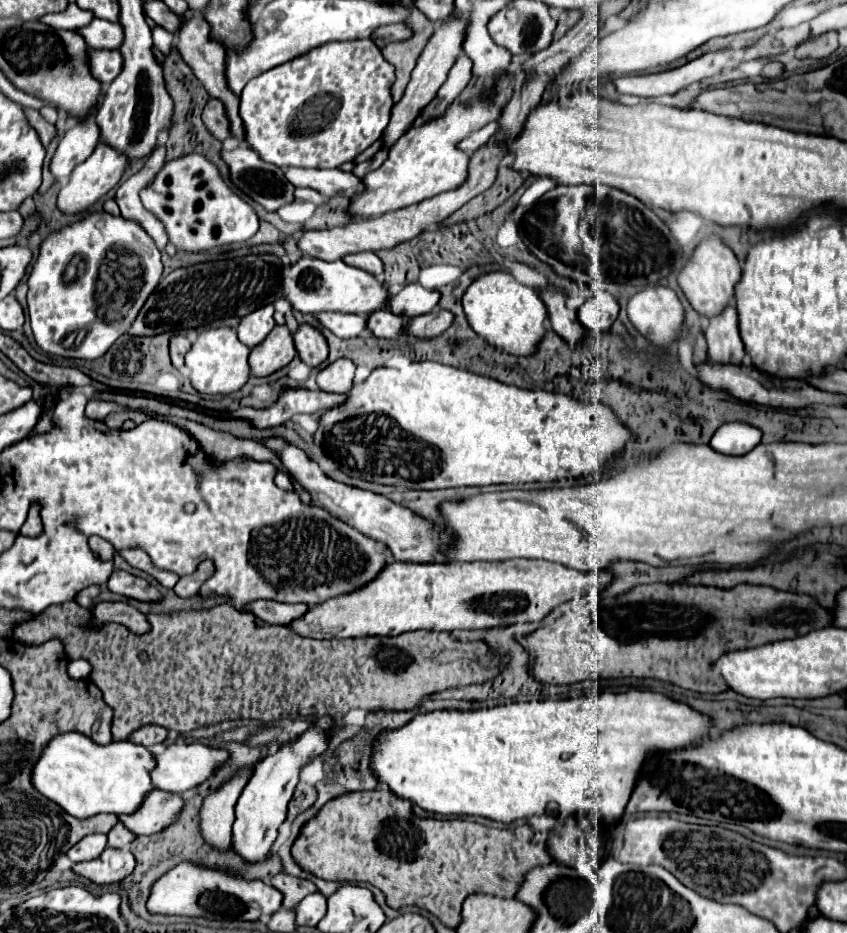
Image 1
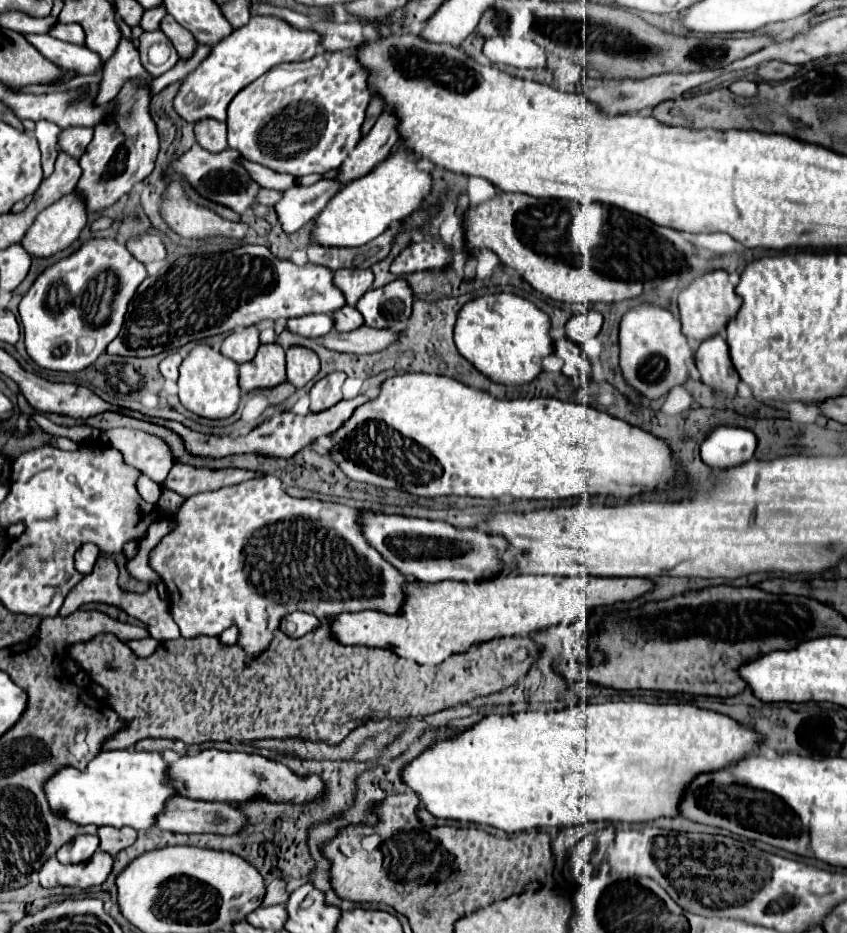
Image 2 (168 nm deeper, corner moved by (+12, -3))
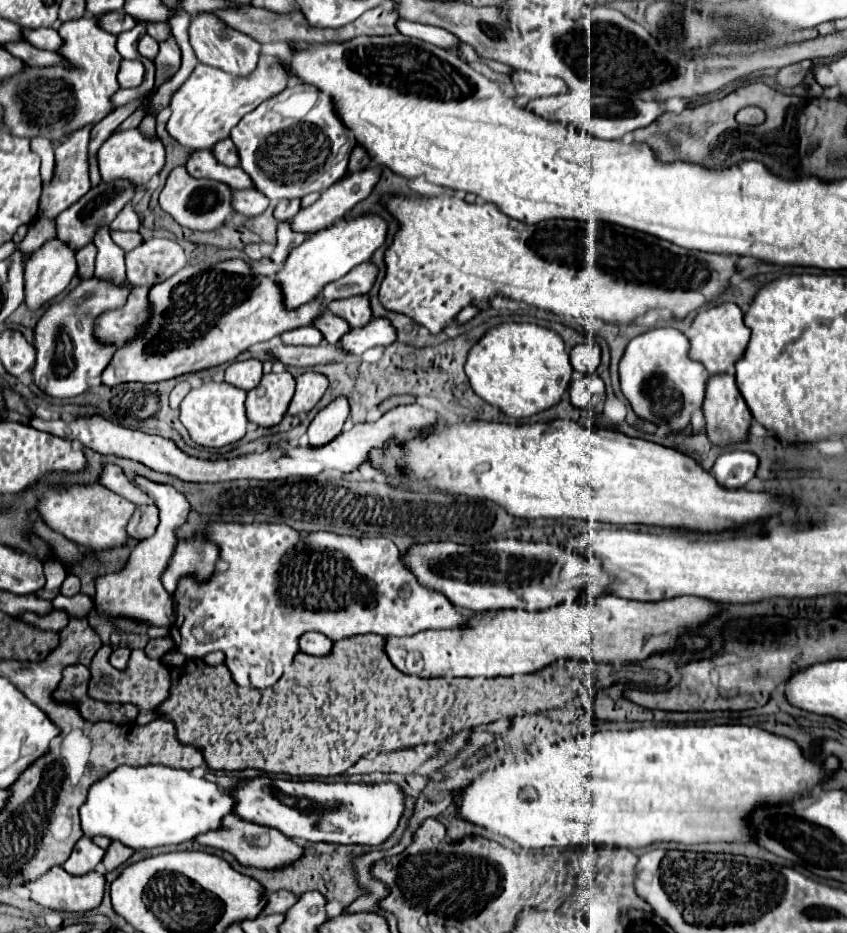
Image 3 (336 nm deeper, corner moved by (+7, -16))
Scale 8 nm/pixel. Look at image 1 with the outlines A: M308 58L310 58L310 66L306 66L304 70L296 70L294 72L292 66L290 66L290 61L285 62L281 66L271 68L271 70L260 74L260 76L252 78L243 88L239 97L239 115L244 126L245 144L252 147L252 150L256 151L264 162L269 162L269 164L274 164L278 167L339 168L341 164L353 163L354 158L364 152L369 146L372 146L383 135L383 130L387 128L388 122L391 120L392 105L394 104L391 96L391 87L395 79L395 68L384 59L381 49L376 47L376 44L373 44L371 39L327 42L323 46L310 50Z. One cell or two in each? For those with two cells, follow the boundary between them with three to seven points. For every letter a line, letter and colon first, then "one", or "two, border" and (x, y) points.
A: one

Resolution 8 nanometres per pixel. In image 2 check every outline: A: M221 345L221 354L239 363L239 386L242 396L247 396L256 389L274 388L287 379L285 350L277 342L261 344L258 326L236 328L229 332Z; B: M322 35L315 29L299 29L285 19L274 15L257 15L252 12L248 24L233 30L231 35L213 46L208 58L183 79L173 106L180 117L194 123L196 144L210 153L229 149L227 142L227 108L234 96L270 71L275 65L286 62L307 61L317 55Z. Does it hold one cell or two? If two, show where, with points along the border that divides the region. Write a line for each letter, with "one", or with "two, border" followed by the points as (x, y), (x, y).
A: two, border (261, 344), (257, 347), (255, 355), (250, 360), (239, 364)
B: two, border (225, 122), (207, 117), (194, 123)

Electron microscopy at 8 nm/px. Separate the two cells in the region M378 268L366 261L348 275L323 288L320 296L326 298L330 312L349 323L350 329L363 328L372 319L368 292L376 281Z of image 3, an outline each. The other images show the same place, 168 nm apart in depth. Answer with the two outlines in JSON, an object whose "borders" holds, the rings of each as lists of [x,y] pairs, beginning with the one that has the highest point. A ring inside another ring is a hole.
{"borders":[[[[366,261],[349,271],[348,275],[336,280],[336,283],[330,283],[328,287],[323,288],[320,296],[325,297],[329,303],[333,300],[367,295],[376,281],[377,273],[378,268],[371,261]]],[[[368,295],[352,296],[343,300],[329,302],[330,312],[349,323],[350,329],[363,328],[372,319]]]]}

